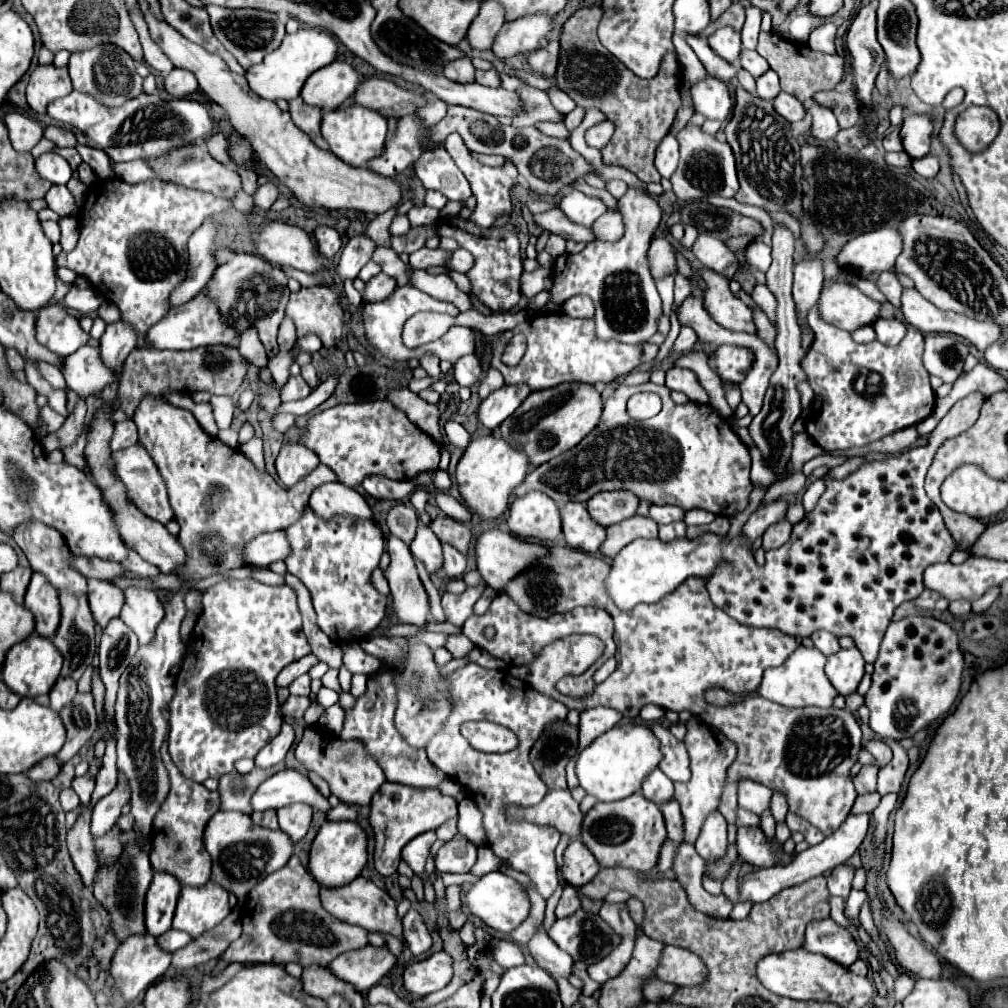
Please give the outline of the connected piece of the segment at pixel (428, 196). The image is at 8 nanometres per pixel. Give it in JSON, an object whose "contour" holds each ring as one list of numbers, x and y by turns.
{"contour":[[425,190,425,204,431,206,431,208,437,208,441,210,445,206,447,198,441,194,441,192,435,192,435,190]]}

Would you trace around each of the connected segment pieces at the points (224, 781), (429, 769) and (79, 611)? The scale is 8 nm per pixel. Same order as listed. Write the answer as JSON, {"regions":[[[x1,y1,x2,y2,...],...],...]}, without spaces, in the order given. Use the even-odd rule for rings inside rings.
{"regions":[[[281,762,279,766,271,766,271,770,253,768,249,774,239,774,237,770,225,774,219,780,221,810,239,810,251,814,251,794,255,794,255,790,263,780,285,768,287,768,285,762]],[[383,670,381,676,369,678,367,682,367,692,357,698,357,704,345,714,345,726,341,732,341,738,359,738,363,746,367,746,367,754,371,754,379,766,383,766,387,782,395,784,405,784,411,788,435,788,441,780,447,776,429,762,425,750,415,750,411,748,397,732,393,724,395,708,397,708,397,696,395,696,395,686,393,686,393,676,395,672]],[[31,522,25,526,19,526,13,534,13,540,17,542,17,546,25,552,31,568,35,572,45,574,47,582,51,586,57,588,59,592,59,602,61,602,61,624,57,628,57,634,53,638,57,650,63,654,63,670,61,676,71,676,75,680,81,678,81,674,85,672,85,668,93,662,95,656,95,620,91,616,91,610,87,606,87,578,83,574,79,574,73,566,71,566,71,558,73,554,67,550,65,540,61,538,61,534,53,528,47,528,41,522]]]}

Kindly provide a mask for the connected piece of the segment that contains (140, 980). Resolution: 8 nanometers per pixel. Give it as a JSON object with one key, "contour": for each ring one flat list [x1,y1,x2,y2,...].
{"contour":[[137,934,135,938,127,938,127,942,119,944,111,962,111,976,115,978,117,988,121,990,123,998,131,1002,145,988,149,988,159,976,163,976,169,966,171,966,171,954,167,954,165,950,159,950,157,938,151,934]]}

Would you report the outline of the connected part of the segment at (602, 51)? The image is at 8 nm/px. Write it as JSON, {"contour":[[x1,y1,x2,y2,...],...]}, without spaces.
{"contour":[[595,6,581,8,563,24,563,30,559,36,561,52,559,52,555,84,571,100,575,100,577,106,597,108,615,124,615,132,611,140,601,150,603,160,607,164,619,164,631,170,645,184,659,182,661,176,653,164,653,158,655,158,657,144,669,132,675,120,675,110,681,104,681,98,679,98,681,68,677,60,669,54,663,60,661,70,655,78,651,80,637,78,631,70,623,68,623,64,599,42,597,26,599,26,601,14,603,10]]}

